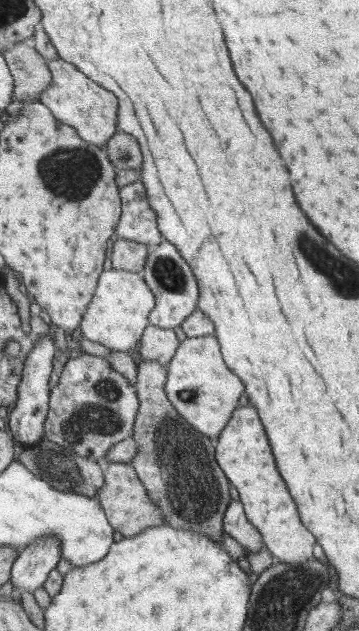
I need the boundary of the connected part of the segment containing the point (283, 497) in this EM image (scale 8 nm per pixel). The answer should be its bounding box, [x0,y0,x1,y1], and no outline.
[216,404,315,563]

